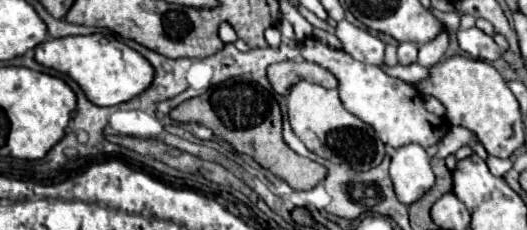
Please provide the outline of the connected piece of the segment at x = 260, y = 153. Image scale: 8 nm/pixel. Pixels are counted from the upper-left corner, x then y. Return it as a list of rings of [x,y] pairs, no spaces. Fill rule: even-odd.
[[[233,78],[211,86],[205,94],[185,100],[181,106],[173,108],[169,116],[175,122],[197,122],[213,130],[217,138],[229,142],[237,152],[251,156],[259,166],[273,172],[281,180],[285,180],[293,190],[311,190],[325,176],[327,170],[299,154],[295,154],[281,138],[281,110],[271,90],[261,88],[257,82],[249,78]]]

